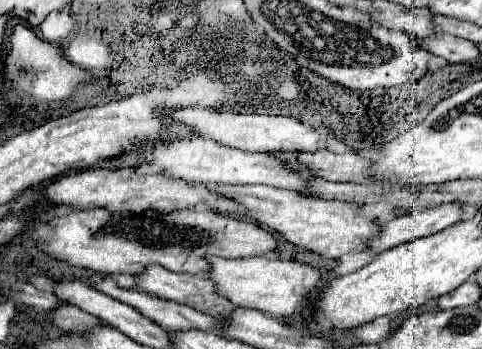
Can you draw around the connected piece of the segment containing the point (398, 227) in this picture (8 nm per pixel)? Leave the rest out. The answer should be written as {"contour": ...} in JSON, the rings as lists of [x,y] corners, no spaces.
{"contour":[[[449,202],[449,204],[425,208],[425,210],[413,210],[401,218],[395,218],[395,220],[383,224],[381,234],[369,242],[369,250],[381,252],[381,250],[389,250],[399,244],[411,242],[415,238],[435,234],[435,232],[459,222],[463,212],[465,212],[465,204],[461,204],[461,202]]]}

